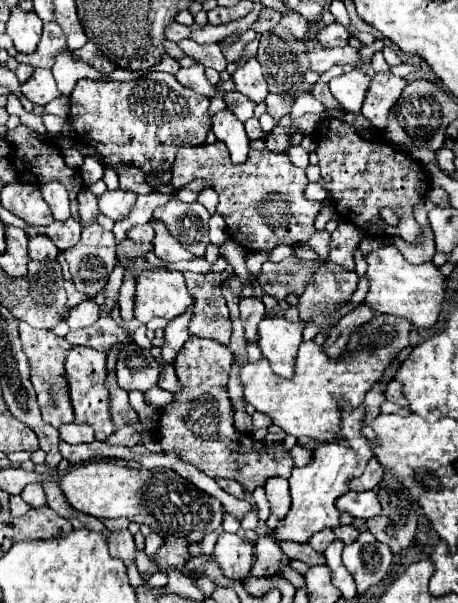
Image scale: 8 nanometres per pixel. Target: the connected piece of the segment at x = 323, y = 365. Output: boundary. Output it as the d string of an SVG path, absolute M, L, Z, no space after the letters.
M375 312L375 318L371 318L369 322L359 326L359 330L351 332L351 336L349 336L349 340L351 340L351 354L345 350L339 358L329 358L325 354L323 346L319 346L315 340L301 342L297 364L295 364L295 376L291 380L277 376L269 368L269 362L265 358L261 358L255 364L245 364L243 370L241 370L241 382L243 382L243 388L245 388L245 400L249 404L253 404L255 410L259 410L263 414L269 414L273 424L283 428L287 434L293 434L297 438L309 436L309 438L319 440L319 442L333 442L333 440L337 440L339 430L341 430L341 416L337 416L337 414L341 414L341 402L349 402L353 406L361 406L367 390L371 390L373 384L381 380L381 376L383 376L385 368L391 364L391 360L403 348L409 346L409 332L411 330L413 330L413 324L407 318Z

